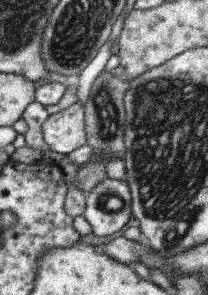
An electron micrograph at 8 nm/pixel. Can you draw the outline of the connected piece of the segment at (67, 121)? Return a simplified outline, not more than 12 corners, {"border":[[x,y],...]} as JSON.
{"border":[[82,104],[47,115],[46,149],[64,156],[86,146]]}

